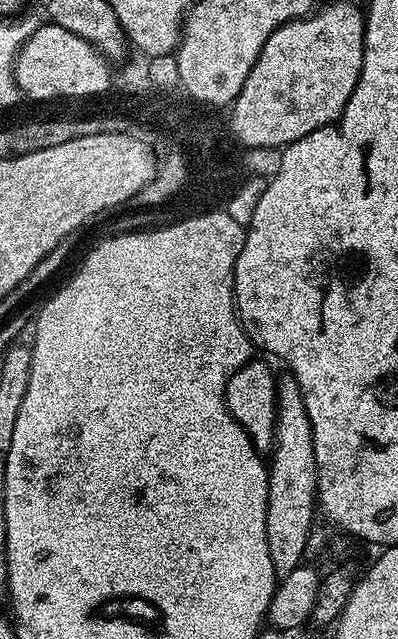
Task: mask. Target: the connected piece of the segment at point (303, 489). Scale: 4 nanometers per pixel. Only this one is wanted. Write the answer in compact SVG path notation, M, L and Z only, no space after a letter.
M290 376L280 377L275 395L277 396L275 444L270 451L267 468L265 524L273 570L276 577L282 578L295 570L304 559L306 542L317 518L319 477L313 448L313 428L309 424L309 412L305 412L305 400L301 396L297 380Z

